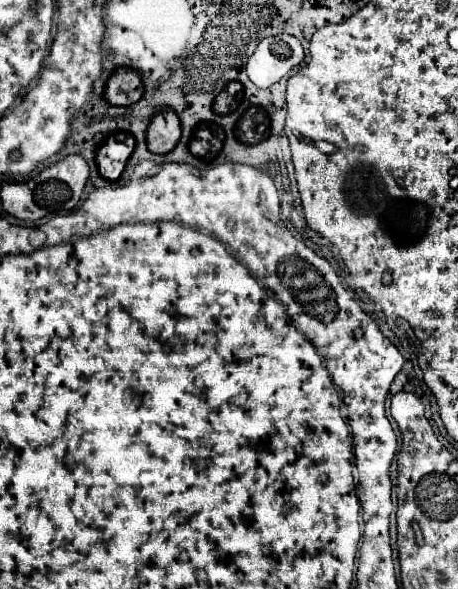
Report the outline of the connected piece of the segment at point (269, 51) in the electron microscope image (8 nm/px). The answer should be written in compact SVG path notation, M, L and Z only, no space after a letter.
M293 35L267 37L247 61L247 75L257 87L271 87L287 77L305 59L303 45Z

